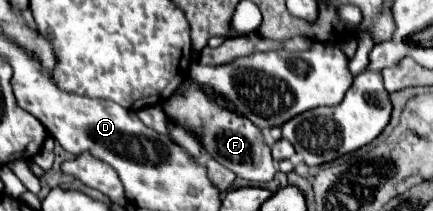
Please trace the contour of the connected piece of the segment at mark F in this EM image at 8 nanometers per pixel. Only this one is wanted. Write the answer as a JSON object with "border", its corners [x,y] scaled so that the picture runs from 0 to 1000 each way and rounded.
{"border":[[[430,379],[420,427],[406,427],[379,493],[379,531],[397,550],[411,588],[425,588],[434,626],[453,626],[462,645],[462,673],[476,701],[476,730],[490,739],[499,768],[536,806],[545,834],[568,844],[577,863],[624,863],[637,825],[637,777],[624,730],[624,692],[610,673],[605,626],[568,559],[545,531],[531,531],[522,512],[508,512],[480,455],[467,436],[462,408],[448,398],[448,379]]]}

